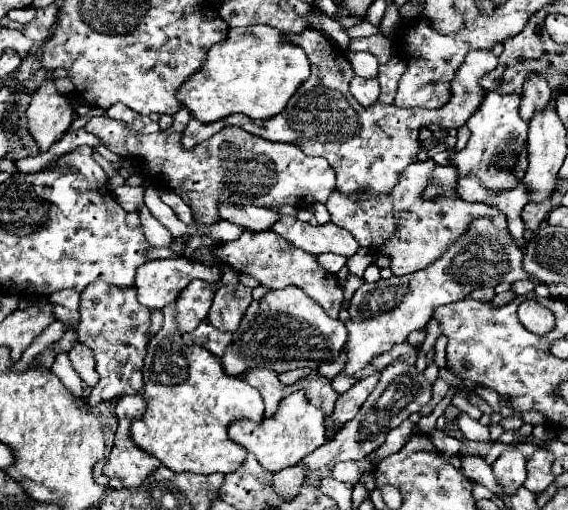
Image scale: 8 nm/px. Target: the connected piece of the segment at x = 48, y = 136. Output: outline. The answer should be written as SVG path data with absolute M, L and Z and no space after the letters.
M44 78L40 88L32 92L26 116L28 130L38 142L40 152L46 152L56 140L64 136L72 124L72 106L68 98L58 92L54 78Z

